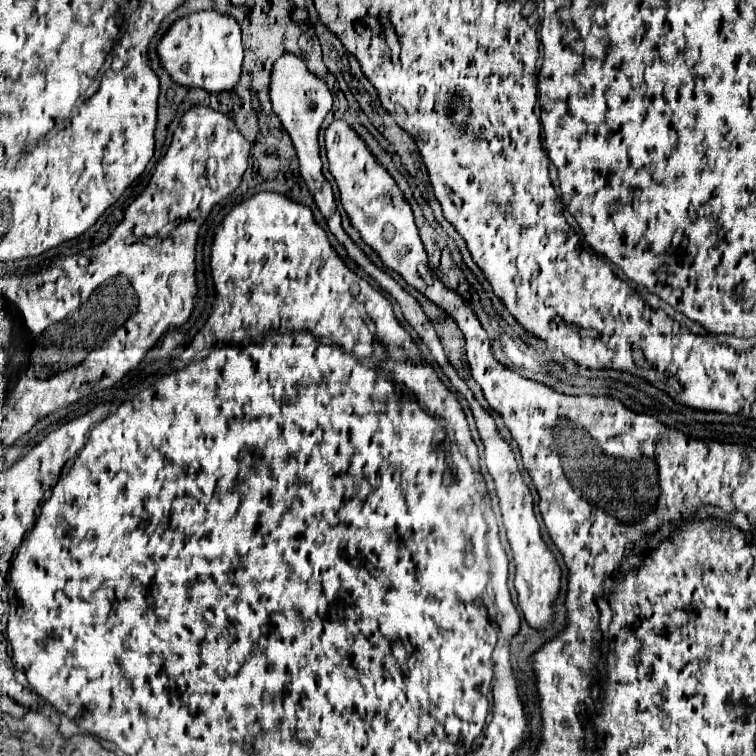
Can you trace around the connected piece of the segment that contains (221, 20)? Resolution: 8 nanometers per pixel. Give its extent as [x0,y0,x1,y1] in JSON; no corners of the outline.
[156,10,242,94]

